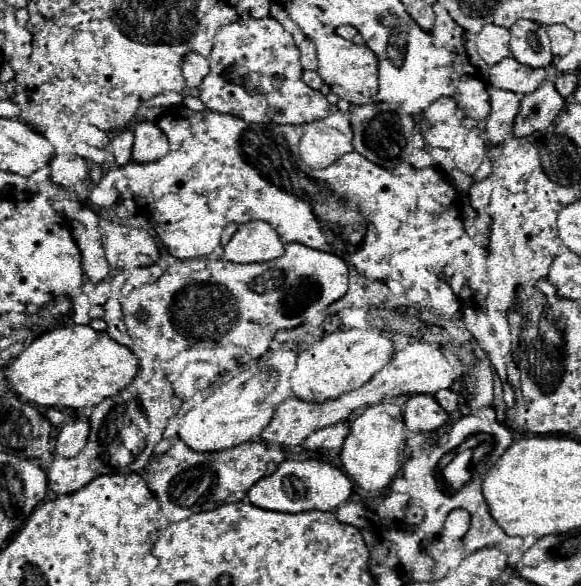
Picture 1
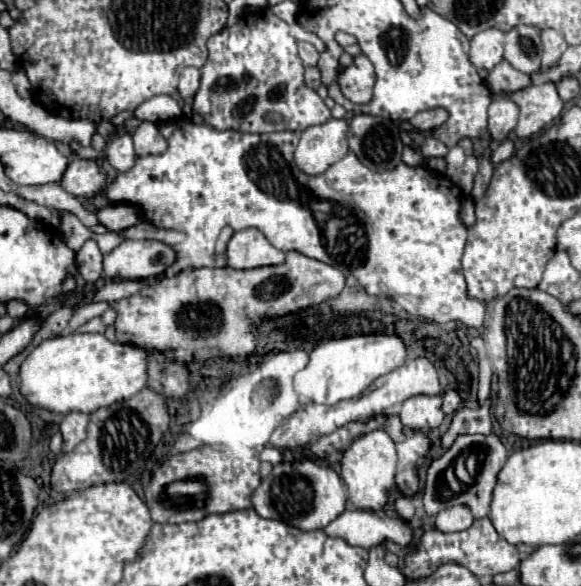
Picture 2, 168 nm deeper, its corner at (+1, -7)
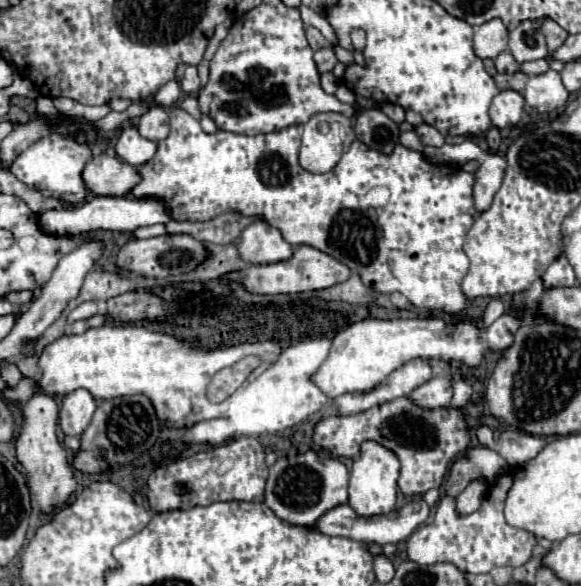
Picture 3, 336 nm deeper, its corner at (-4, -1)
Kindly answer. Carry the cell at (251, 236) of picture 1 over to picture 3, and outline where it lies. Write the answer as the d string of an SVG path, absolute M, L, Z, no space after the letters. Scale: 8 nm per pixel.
M254 221L242 231L238 251L240 257L252 265L286 261L294 253L292 245L282 237L282 233L266 221Z

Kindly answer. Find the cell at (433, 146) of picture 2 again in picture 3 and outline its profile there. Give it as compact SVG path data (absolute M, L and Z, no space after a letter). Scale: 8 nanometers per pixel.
M422 123L422 125L418 125L414 131L416 131L416 135L420 137L422 145L432 145L432 147L442 147L442 145L444 145L444 135L442 135L438 129L434 129L432 125Z

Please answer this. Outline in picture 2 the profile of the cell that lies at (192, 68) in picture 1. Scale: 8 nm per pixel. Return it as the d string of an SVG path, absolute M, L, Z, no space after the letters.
M185 67L179 81L179 95L183 99L193 97L199 89L199 81L201 81L201 71L197 67Z

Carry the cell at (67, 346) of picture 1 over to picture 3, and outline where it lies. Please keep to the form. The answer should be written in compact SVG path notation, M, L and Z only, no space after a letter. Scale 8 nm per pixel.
M102 325L96 329L88 329L82 335L64 335L52 345L44 349L40 355L40 367L44 371L42 375L42 391L50 395L66 395L78 387L88 389L96 399L114 399L114 397L124 397L124 395L146 395L160 419L162 425L168 429L182 429L182 427L192 427L204 419L212 417L222 417L224 409L222 405L212 405L206 399L206 387L212 379L214 373L218 373L224 367L234 365L246 355L260 355L262 365L260 373L266 371L282 353L280 345L274 341L262 341L262 343L240 343L224 349L202 349L202 347L192 347L184 339L176 339L174 335L166 335L160 331L150 331L144 325Z

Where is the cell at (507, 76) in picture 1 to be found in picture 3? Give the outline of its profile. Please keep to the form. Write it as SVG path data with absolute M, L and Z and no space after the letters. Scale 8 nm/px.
M508 51L500 53L500 55L494 59L494 65L496 65L498 73L516 73L516 71L520 71L520 65L514 61L514 57L512 57Z

